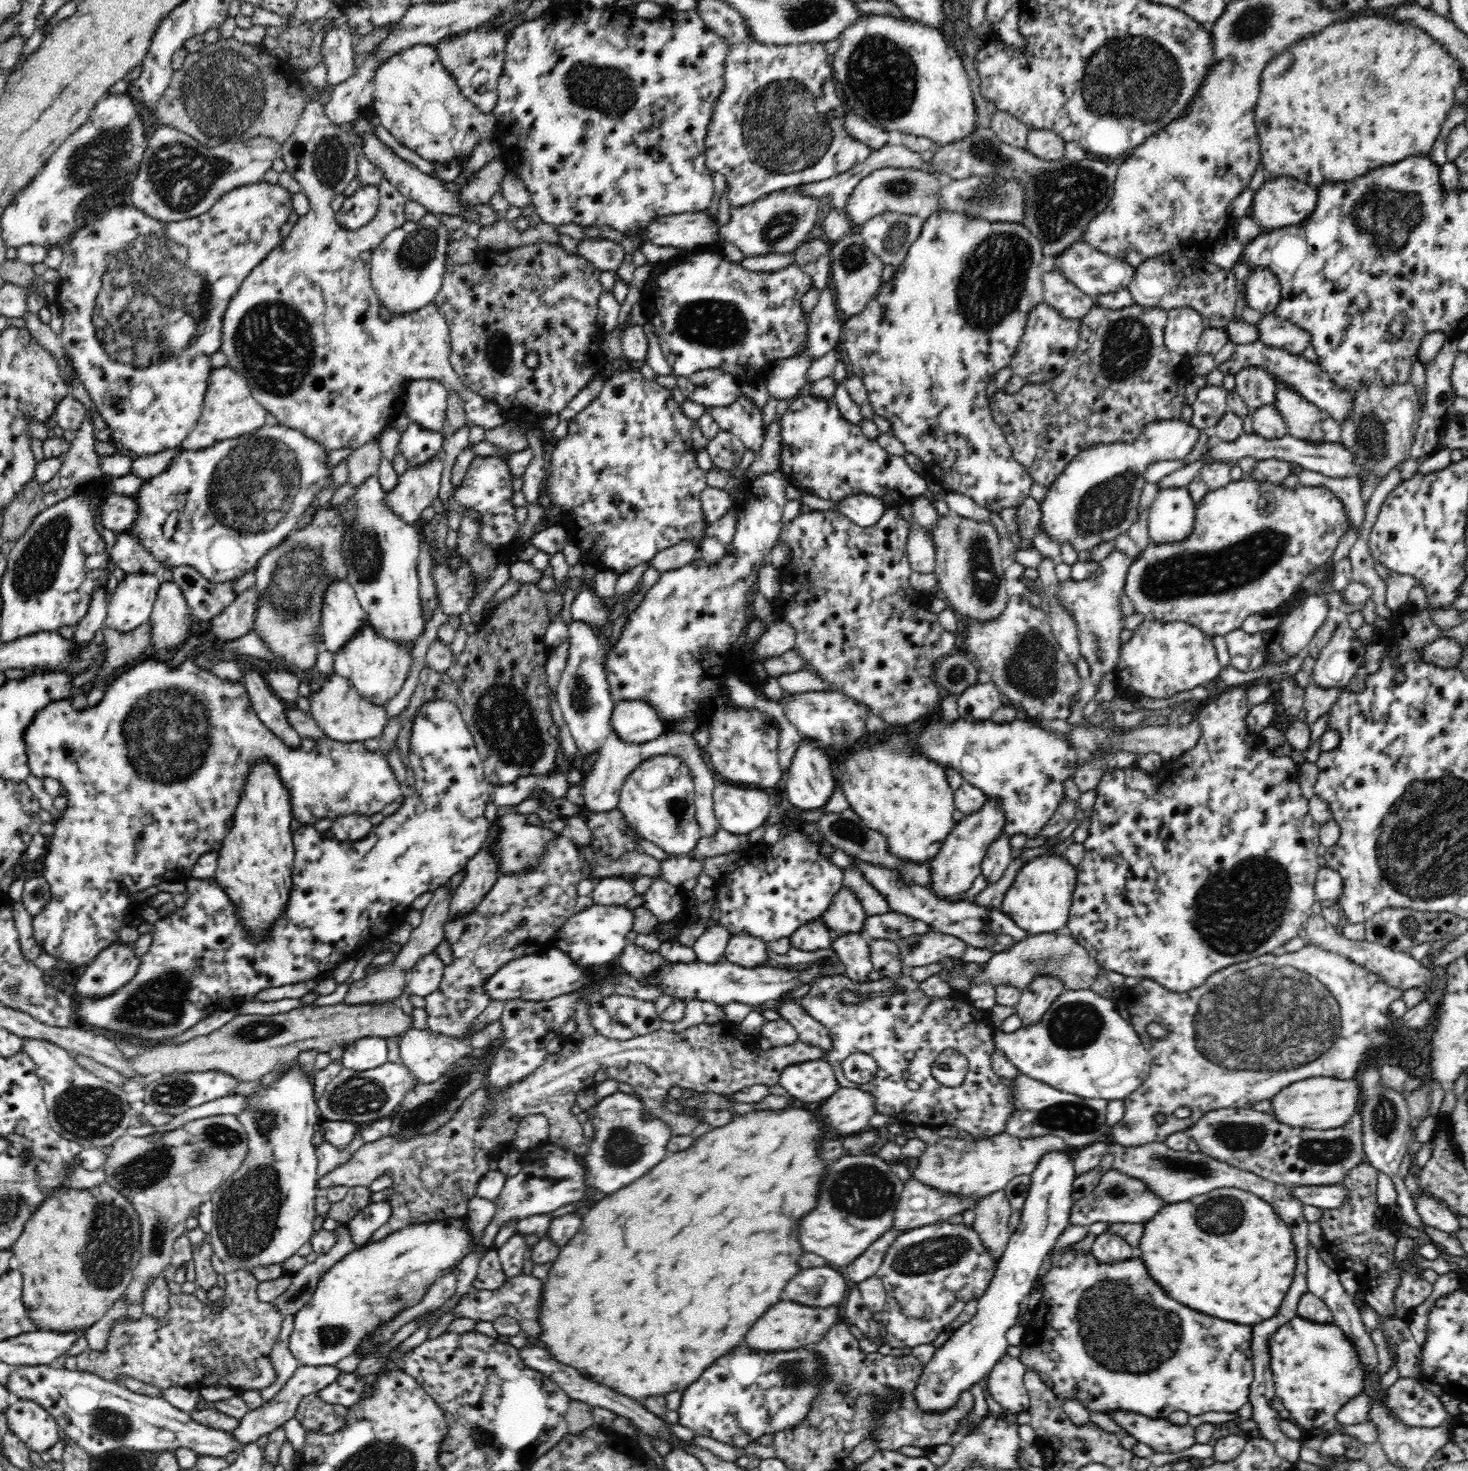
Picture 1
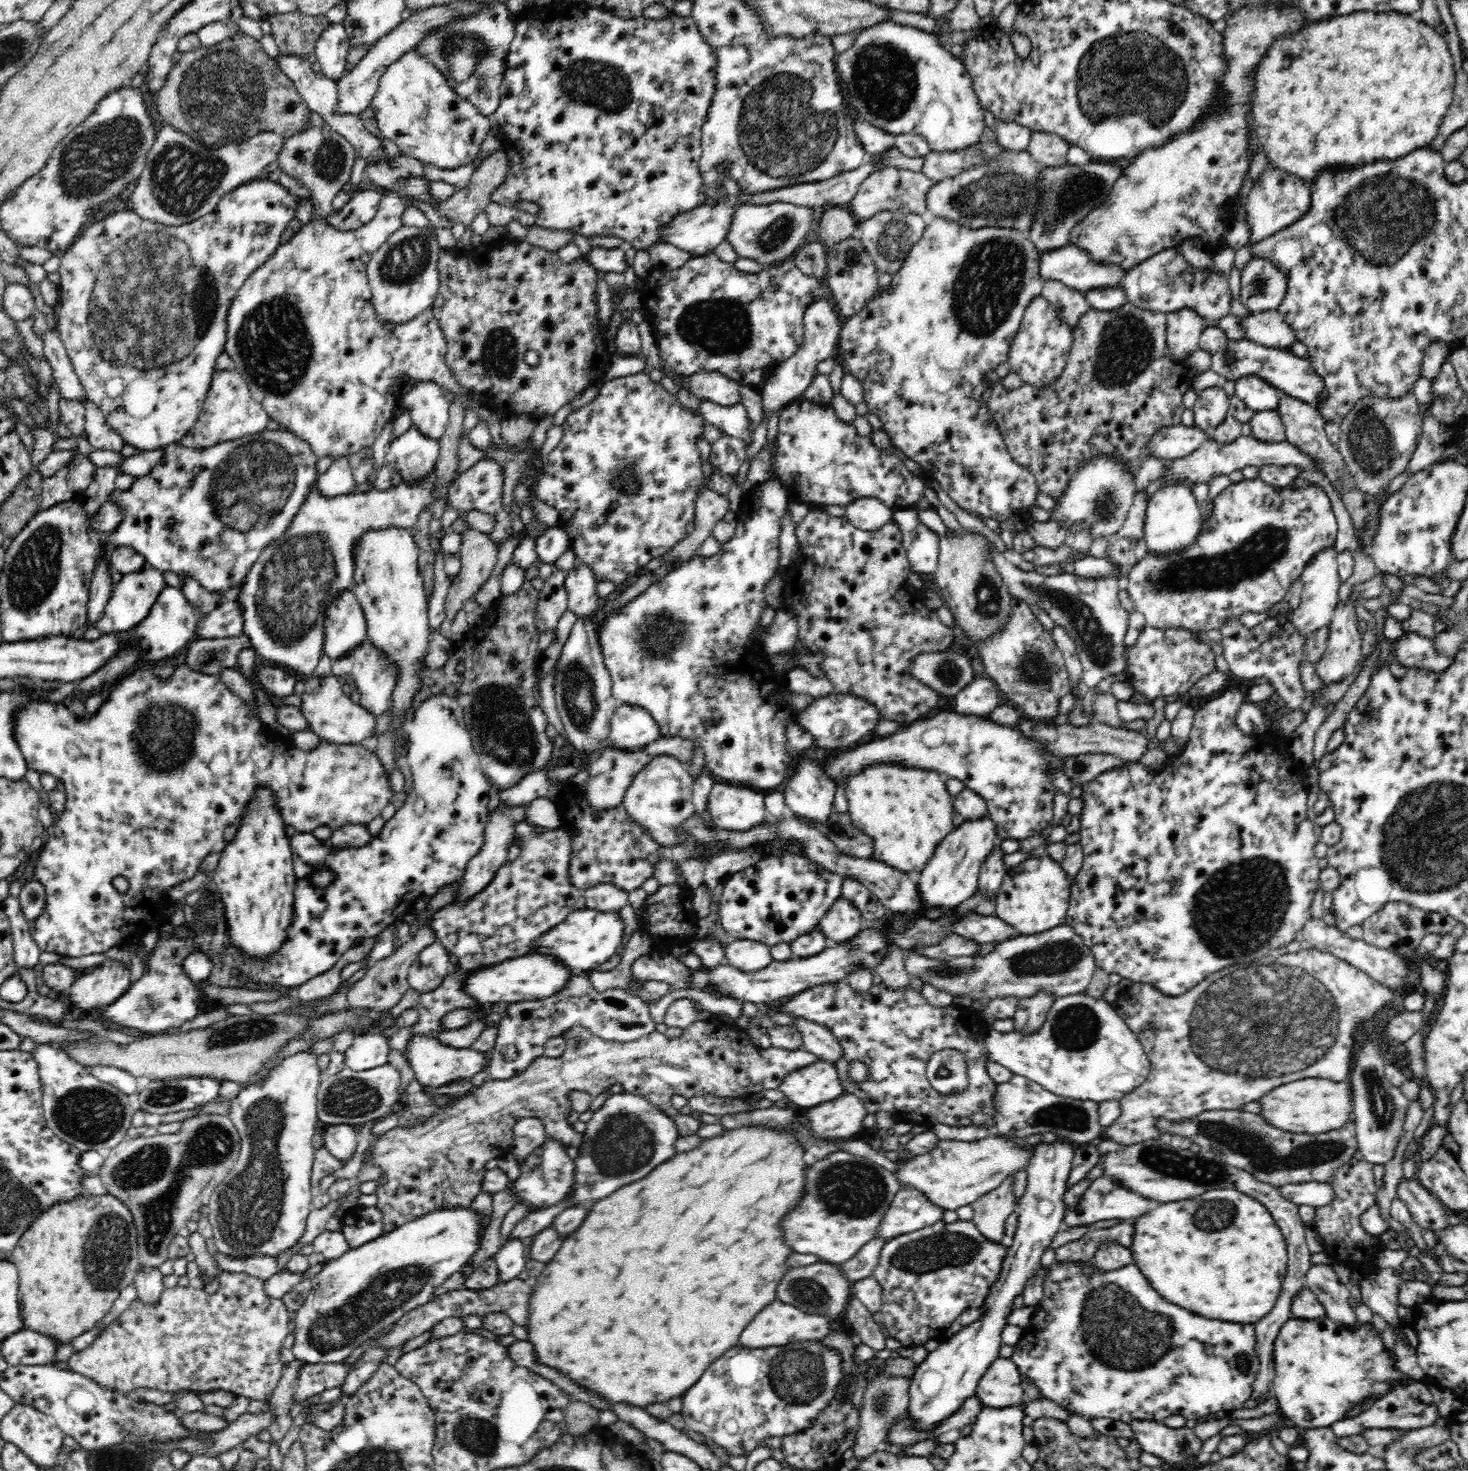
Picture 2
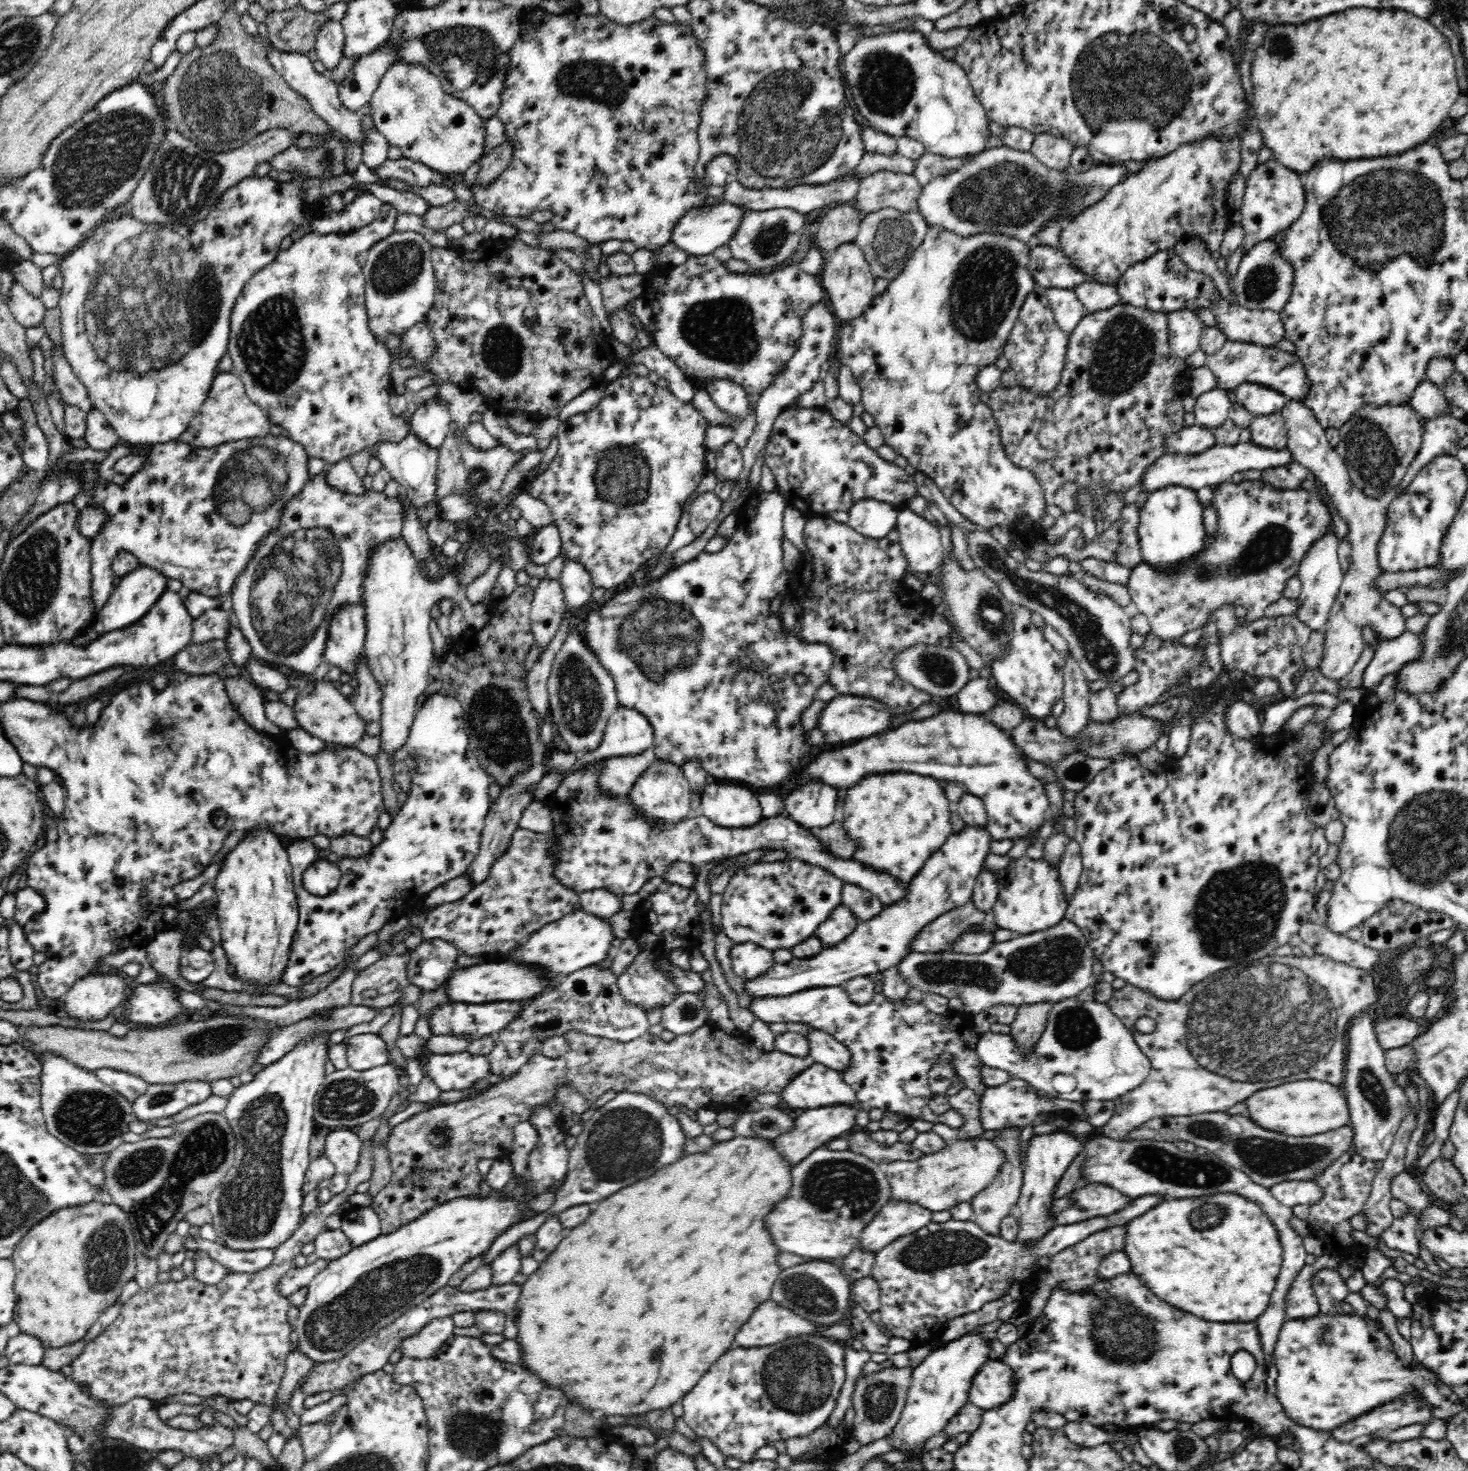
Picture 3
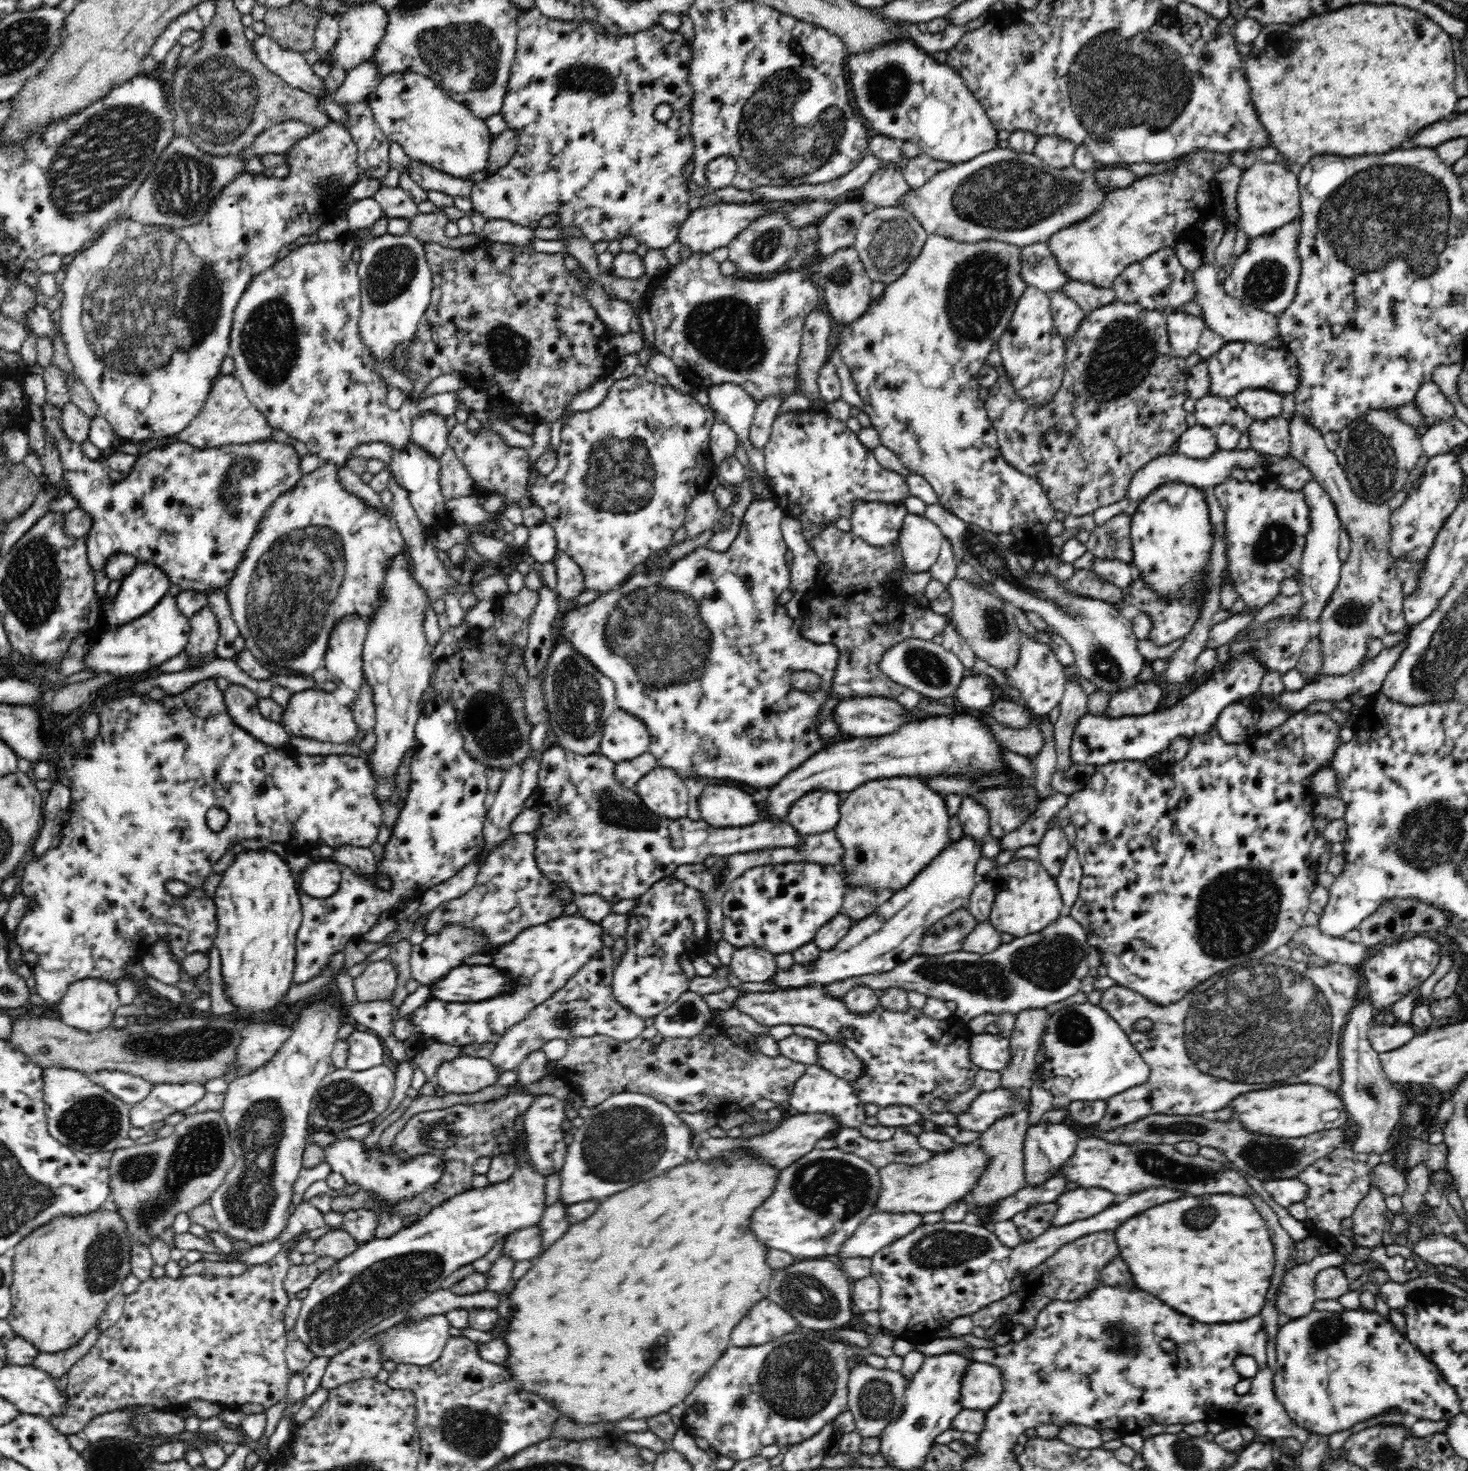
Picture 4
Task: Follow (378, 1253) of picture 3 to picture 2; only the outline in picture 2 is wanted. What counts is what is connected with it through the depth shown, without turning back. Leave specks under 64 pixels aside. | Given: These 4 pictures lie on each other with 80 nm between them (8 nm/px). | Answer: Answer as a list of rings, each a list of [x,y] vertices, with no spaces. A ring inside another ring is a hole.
[[[528,1118],[518,1121],[513,1126],[512,1144],[509,1147],[518,1166],[529,1157],[532,1151],[539,1147],[547,1138],[543,1121],[538,1118]],[[470,1206],[438,1208],[358,1248],[351,1248],[337,1259],[326,1261],[323,1269],[311,1278],[312,1290],[296,1311],[296,1318],[292,1322],[296,1335],[291,1337],[288,1346],[293,1350],[295,1358],[310,1364],[342,1362],[355,1348],[396,1323],[406,1312],[426,1304],[436,1290],[454,1272],[462,1270],[472,1255],[476,1254],[489,1223],[484,1222],[486,1216]]]

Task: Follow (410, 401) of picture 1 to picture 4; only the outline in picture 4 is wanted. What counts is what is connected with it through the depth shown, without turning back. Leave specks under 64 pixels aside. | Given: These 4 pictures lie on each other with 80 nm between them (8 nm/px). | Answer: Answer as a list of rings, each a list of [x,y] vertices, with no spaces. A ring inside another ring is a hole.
[[[420,413],[412,419],[411,440],[439,459],[448,447],[446,418],[438,413]]]

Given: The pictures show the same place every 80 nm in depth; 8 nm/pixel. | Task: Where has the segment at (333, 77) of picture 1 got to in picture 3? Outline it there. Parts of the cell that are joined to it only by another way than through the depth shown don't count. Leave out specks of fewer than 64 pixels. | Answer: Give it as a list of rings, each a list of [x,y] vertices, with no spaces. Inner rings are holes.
[[[328,18],[316,34],[314,48],[318,60],[326,66],[327,73],[334,70],[343,57],[342,46],[344,46],[344,31],[341,21]]]

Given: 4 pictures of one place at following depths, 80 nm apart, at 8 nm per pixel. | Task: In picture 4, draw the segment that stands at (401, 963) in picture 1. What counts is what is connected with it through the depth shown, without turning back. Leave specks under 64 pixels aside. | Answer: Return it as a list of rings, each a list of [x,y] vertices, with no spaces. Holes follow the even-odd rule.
[[[387,958],[372,961],[364,972],[354,979],[354,988],[359,1003],[378,998],[392,998],[396,990],[394,965]]]

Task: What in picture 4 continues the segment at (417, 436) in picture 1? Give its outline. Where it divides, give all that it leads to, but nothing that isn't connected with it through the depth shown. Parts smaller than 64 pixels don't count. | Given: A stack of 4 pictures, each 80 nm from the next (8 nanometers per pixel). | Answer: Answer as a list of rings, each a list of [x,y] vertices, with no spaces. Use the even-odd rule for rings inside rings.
[[[412,440],[402,450],[398,450],[385,442],[358,444],[358,446],[352,448],[348,459],[352,457],[378,458],[378,460],[387,464],[387,468],[393,472],[396,482],[408,492],[408,499],[410,499],[410,504],[414,508],[416,518],[424,525],[424,533],[430,537],[430,540],[433,540],[436,531],[444,528],[450,522],[453,523],[447,514],[445,507],[447,499],[442,494],[439,483],[439,459],[432,457],[430,453],[424,451]]]

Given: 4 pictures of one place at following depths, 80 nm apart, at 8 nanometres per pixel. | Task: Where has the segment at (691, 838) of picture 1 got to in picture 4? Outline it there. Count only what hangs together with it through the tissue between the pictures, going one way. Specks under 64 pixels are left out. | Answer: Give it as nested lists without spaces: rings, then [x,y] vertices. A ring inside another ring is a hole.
[[[655,766],[636,783],[635,788],[647,808],[662,818],[687,816],[688,788],[671,768]]]

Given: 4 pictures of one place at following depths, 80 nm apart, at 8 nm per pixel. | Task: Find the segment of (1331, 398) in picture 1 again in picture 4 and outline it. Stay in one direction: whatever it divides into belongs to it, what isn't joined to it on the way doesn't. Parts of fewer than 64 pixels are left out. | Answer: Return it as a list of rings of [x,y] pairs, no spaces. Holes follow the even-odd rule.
[[[1227,342],[1212,358],[1206,361],[1210,375],[1210,386],[1206,394],[1222,398],[1235,397],[1244,389],[1268,389],[1279,393],[1294,392],[1298,384],[1298,362],[1289,354],[1286,348],[1269,348],[1266,344],[1252,344],[1249,342]]]

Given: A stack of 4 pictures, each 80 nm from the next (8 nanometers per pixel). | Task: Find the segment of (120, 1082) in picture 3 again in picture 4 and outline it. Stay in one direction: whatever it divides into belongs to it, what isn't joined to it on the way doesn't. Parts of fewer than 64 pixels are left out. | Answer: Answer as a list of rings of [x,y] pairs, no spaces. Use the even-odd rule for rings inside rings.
[[[102,1070],[91,1075],[96,1086],[102,1086],[116,1098],[120,1098],[124,1104],[134,1106],[150,1096],[154,1084],[140,1076],[130,1075],[120,1071]]]

